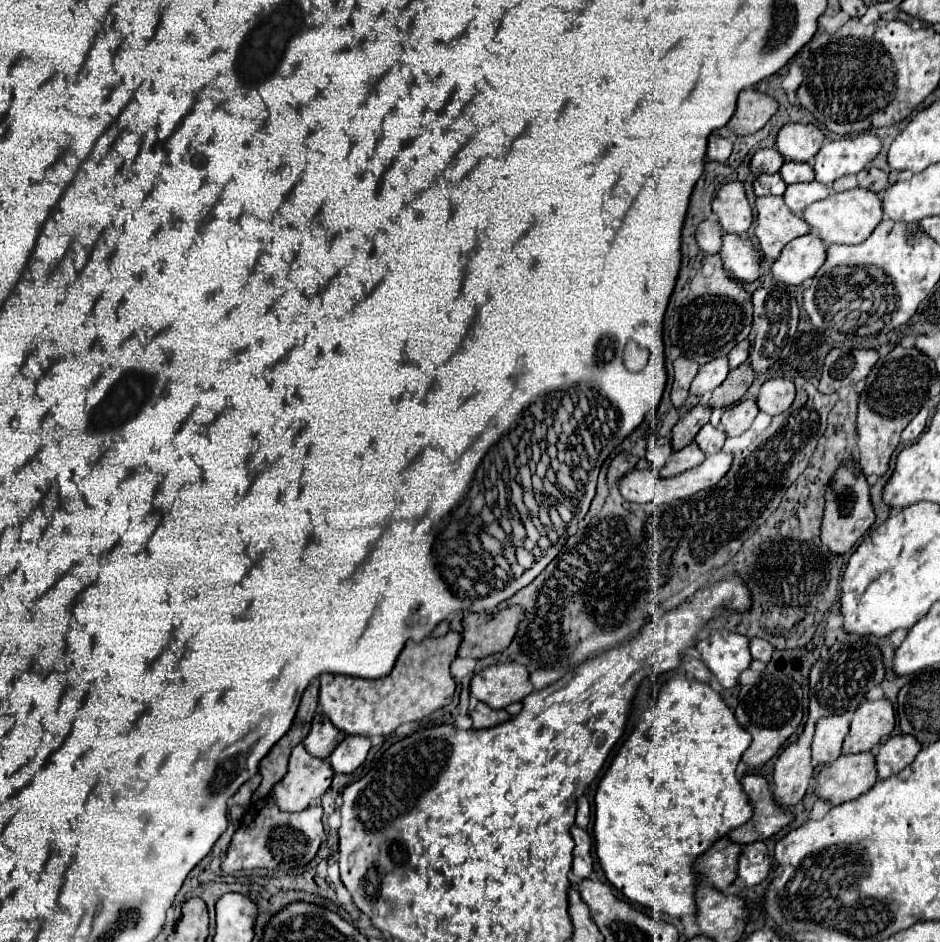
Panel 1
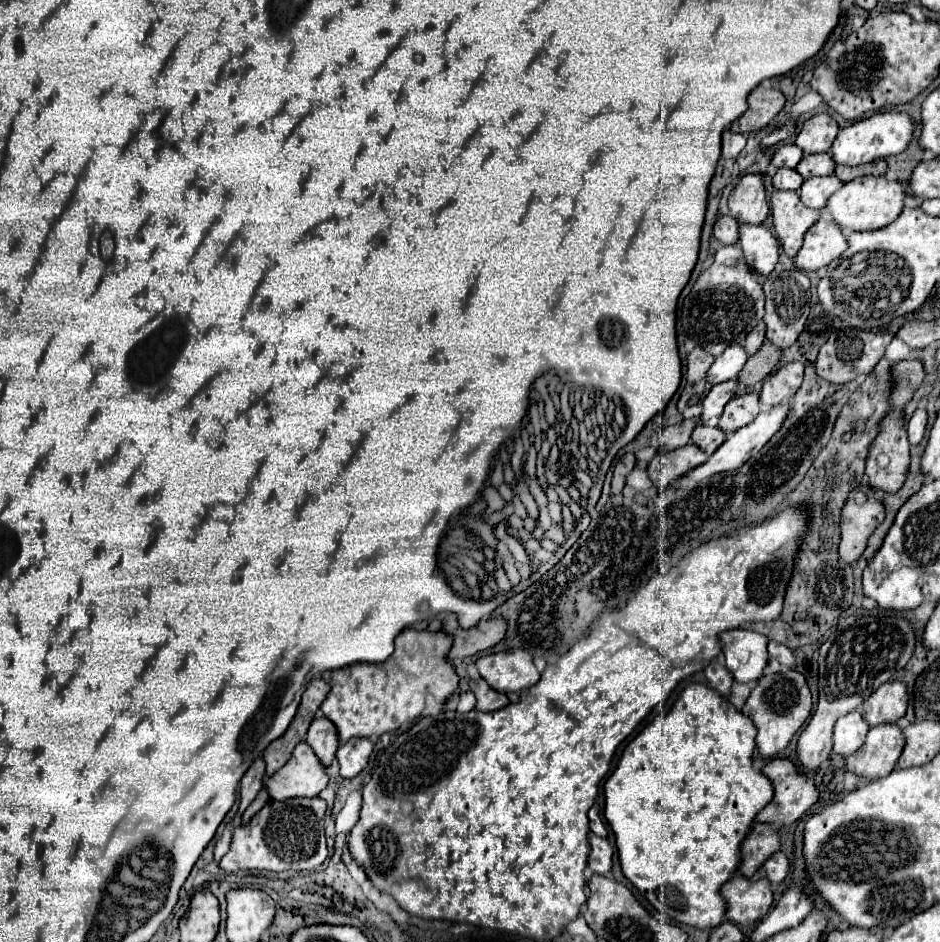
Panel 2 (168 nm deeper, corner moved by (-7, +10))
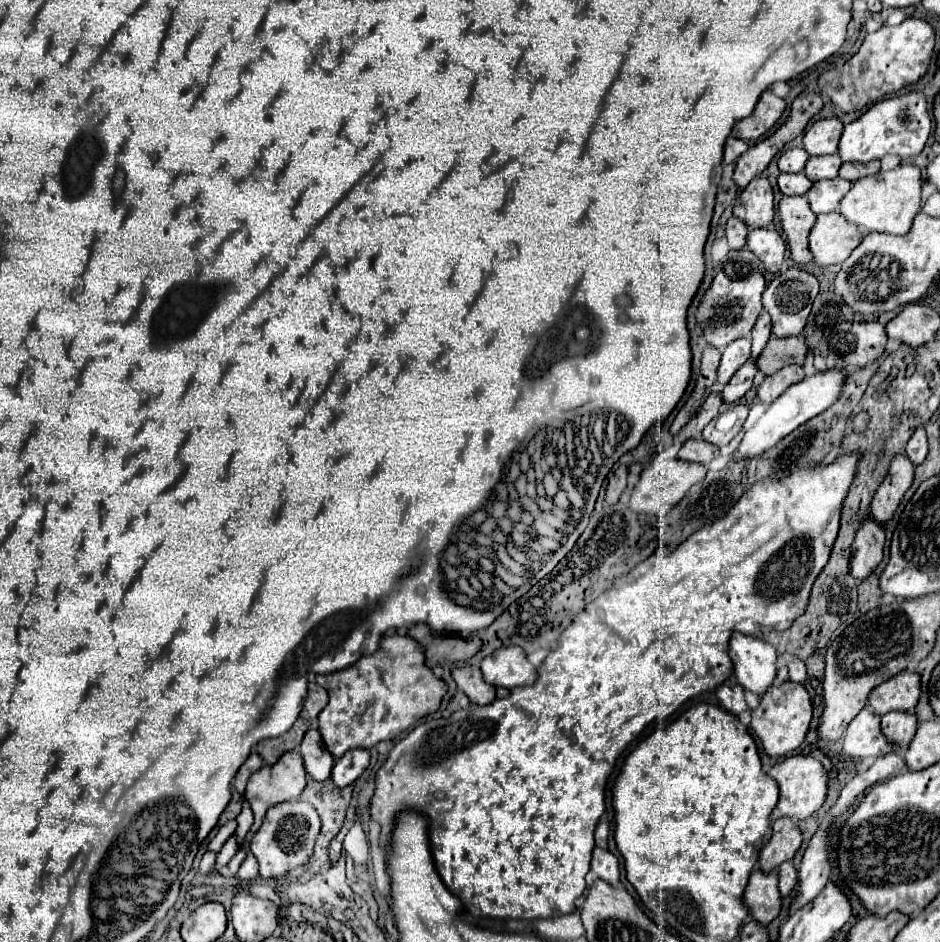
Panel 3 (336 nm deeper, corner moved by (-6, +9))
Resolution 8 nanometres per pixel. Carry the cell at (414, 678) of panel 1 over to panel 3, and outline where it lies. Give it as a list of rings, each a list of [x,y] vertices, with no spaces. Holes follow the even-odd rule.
[[[390,636],[390,638],[382,638],[378,652],[360,658],[356,664],[340,672],[316,676],[316,682],[322,688],[326,688],[330,696],[330,702],[318,716],[318,730],[322,734],[326,748],[332,752],[334,760],[338,760],[346,750],[372,748],[380,740],[394,740],[404,730],[412,728],[420,718],[438,710],[444,694],[448,692],[448,686],[442,678],[434,676],[434,672],[424,662],[426,656],[422,654],[422,648],[418,648],[418,642],[414,638]]]

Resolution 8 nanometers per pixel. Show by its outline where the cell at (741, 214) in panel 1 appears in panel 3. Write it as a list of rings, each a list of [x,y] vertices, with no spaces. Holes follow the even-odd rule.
[[[762,176],[754,178],[736,198],[732,212],[748,226],[768,226],[774,218],[774,194],[770,182]]]

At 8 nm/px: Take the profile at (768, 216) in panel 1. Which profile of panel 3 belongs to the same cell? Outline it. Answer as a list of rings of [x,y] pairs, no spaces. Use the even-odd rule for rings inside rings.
[[[782,196],[778,212],[782,230],[788,238],[792,260],[796,264],[808,264],[812,260],[808,234],[816,222],[816,214],[810,210],[806,196]]]

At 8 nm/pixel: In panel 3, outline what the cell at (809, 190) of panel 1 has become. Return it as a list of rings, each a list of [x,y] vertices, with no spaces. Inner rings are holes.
[[[832,178],[832,180],[818,180],[812,184],[810,192],[806,194],[810,208],[816,214],[824,214],[824,212],[832,212],[838,208],[842,196],[850,190],[852,182],[842,180],[842,178]]]

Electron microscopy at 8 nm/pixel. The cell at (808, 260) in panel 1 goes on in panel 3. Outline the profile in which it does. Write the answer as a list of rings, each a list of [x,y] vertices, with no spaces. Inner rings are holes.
[[[840,212],[820,214],[810,232],[810,252],[816,266],[830,266],[844,262],[860,244],[858,228],[844,220]]]

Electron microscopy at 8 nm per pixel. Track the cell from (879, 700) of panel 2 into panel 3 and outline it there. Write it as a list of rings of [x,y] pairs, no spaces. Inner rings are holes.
[[[904,670],[884,684],[876,686],[868,696],[868,706],[874,714],[882,716],[890,710],[912,712],[920,698],[920,676],[912,670]]]

